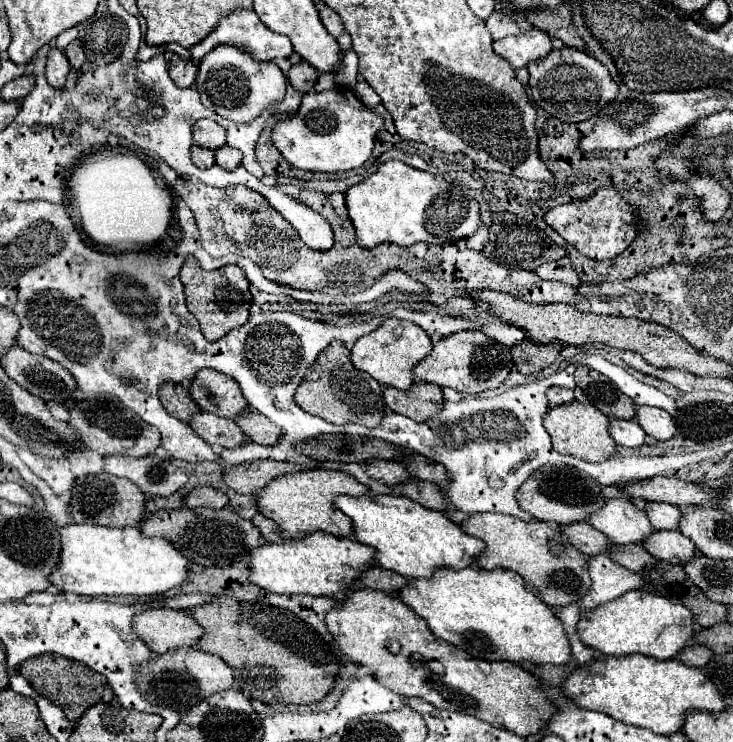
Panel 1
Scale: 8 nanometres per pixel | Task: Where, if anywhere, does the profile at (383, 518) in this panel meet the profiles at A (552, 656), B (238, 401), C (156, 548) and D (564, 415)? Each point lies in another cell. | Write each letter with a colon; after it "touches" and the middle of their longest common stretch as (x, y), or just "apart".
A: touches (438, 569)
B: apart
C: apart
D: apart

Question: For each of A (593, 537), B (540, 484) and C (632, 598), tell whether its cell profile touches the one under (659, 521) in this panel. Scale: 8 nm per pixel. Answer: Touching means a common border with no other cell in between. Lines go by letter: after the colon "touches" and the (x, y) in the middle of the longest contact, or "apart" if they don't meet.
A: apart
B: apart
C: apart

